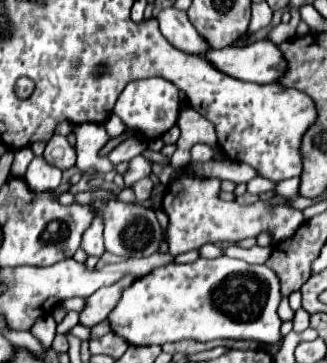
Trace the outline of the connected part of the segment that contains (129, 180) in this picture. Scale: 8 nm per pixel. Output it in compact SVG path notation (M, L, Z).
M137 156L137 158L133 158L131 162L129 162L129 172L127 172L127 176L125 176L125 188L131 188L135 182L139 182L141 178L147 178L147 176L151 176L151 162L149 160L145 160L145 158L141 158L141 156Z

